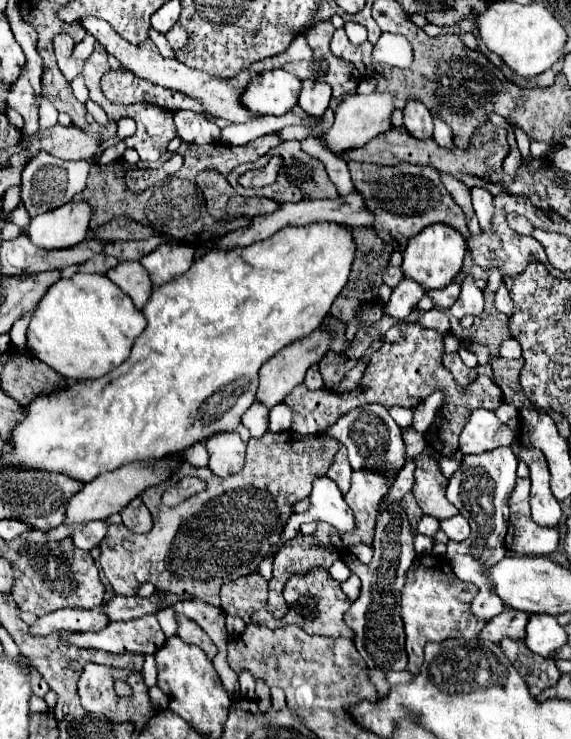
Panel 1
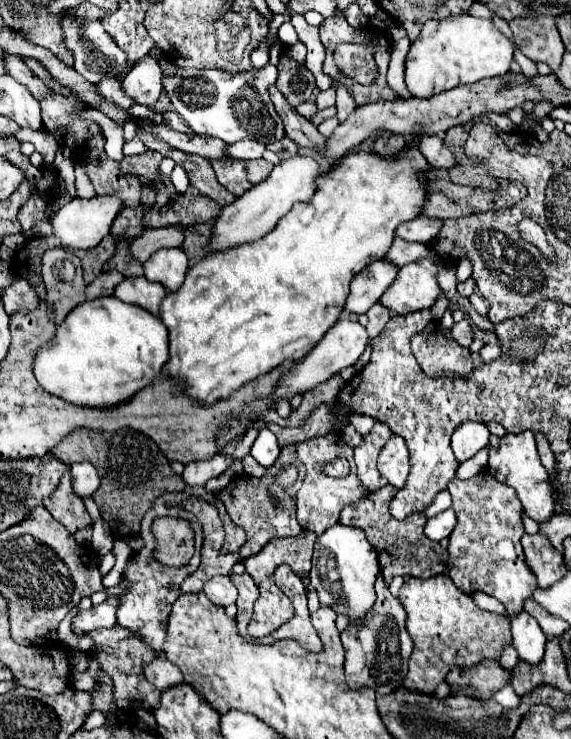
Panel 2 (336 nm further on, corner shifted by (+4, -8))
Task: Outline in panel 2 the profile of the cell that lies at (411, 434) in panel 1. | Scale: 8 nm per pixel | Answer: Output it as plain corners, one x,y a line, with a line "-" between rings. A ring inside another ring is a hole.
376,421
372,431
362,437
362,443
354,449
354,461
358,467
358,477
370,491
380,489
380,473
376,471
376,459
388,441
392,431
384,423

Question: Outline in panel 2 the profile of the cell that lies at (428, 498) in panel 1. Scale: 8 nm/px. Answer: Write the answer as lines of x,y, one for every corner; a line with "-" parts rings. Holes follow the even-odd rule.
392,435
378,455
378,471
380,475
394,487
402,489
408,477
408,449
402,437

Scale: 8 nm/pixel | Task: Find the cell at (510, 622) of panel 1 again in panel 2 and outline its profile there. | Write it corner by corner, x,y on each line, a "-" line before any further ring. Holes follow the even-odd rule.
482,663
480,667
470,667
470,669
454,667
448,673
446,683
450,689
470,685
476,691
476,695
472,695
472,697
478,701
486,701
492,697
492,693
496,693
504,685
508,685
510,677
512,677
510,671
504,671
500,667
500,663

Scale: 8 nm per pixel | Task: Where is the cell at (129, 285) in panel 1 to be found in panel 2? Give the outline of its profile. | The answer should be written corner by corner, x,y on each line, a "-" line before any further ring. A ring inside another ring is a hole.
128,277
120,285
116,285
118,299
130,305
138,305
152,315
158,315
160,303
166,297
166,289
160,283
152,283
146,277

